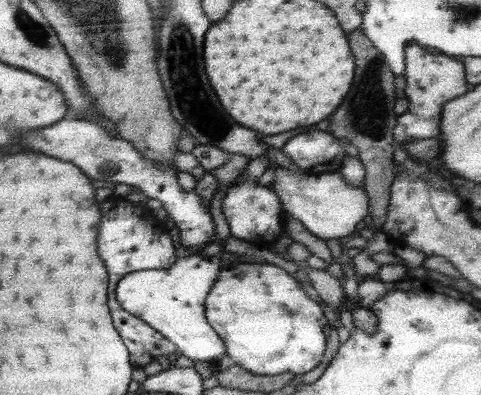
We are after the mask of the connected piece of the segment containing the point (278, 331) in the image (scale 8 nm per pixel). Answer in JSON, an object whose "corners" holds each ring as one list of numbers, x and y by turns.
{"corners":[[254,263,254,264,224,264,224,276,220,276,219,282,216,284,216,290,212,292,212,296,208,298,208,320,212,322,212,326,216,328,216,332,220,333,220,336,224,336,224,342,228,344,228,354,232,356,233,360,236,360,235,365,242,366,254,374,260,375,281,375,284,373,296,373,298,376,303,375,319,368,324,358,327,356,328,346,328,334,324,330,326,324,331,324,324,314,322,304,316,300,312,300,304,288,300,285,299,278,295,275,290,275,284,268,280,266,274,266,272,264]]}

